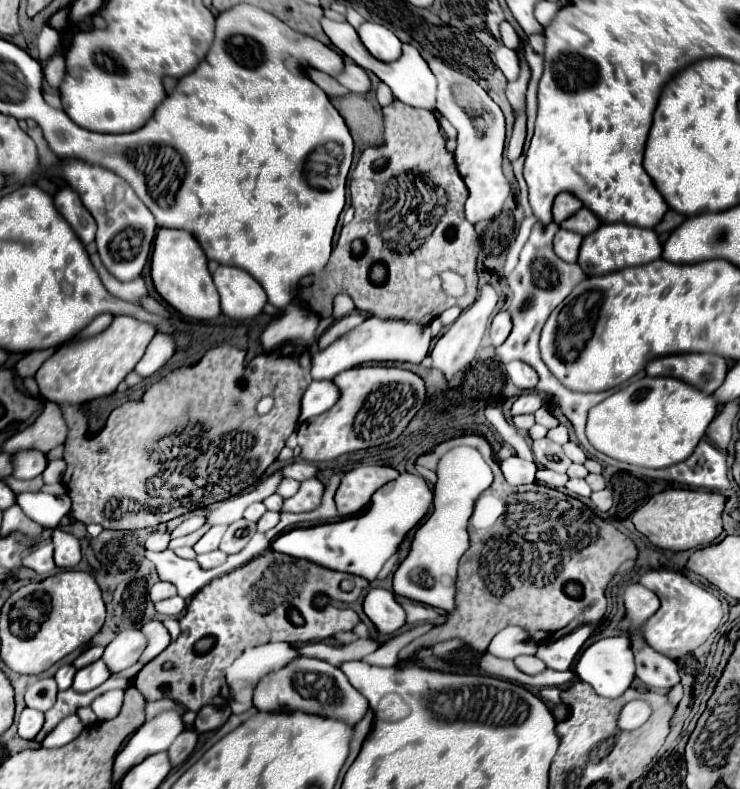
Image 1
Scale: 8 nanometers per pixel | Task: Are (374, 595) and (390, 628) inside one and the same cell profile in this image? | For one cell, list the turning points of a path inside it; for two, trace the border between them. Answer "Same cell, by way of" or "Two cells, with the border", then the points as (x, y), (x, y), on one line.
Same cell, by way of (380, 613)

